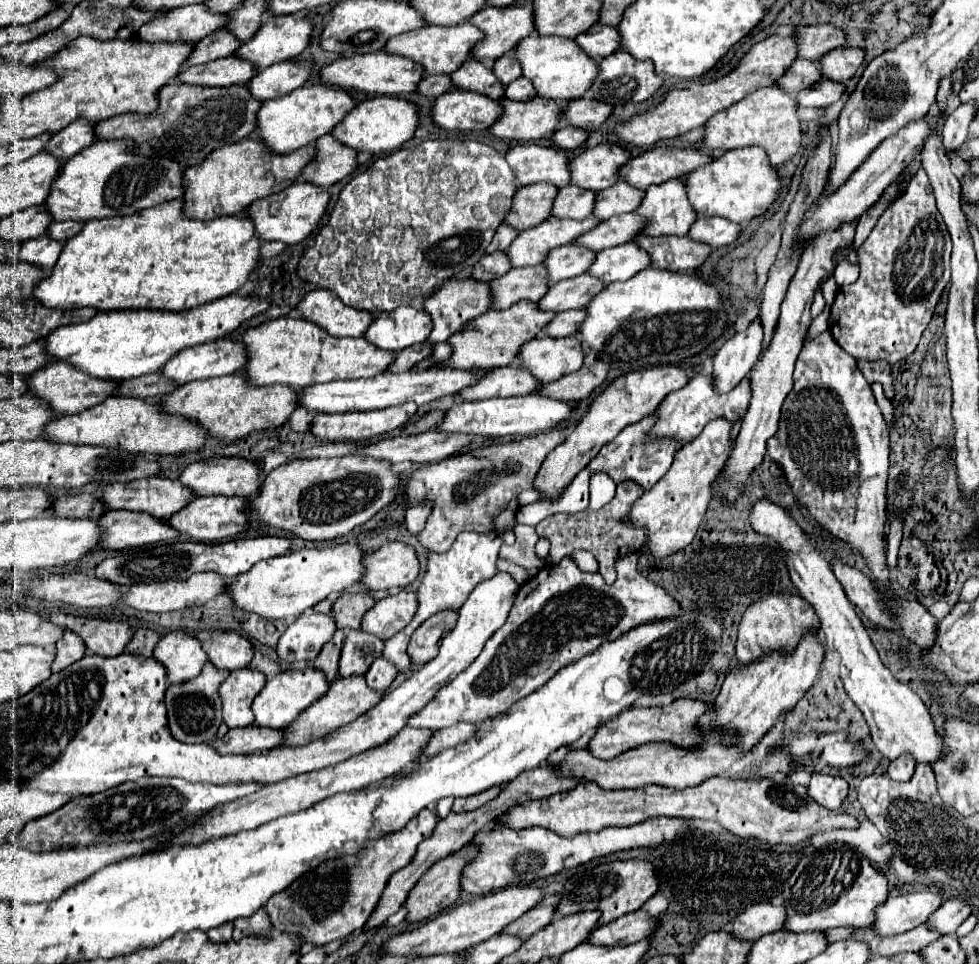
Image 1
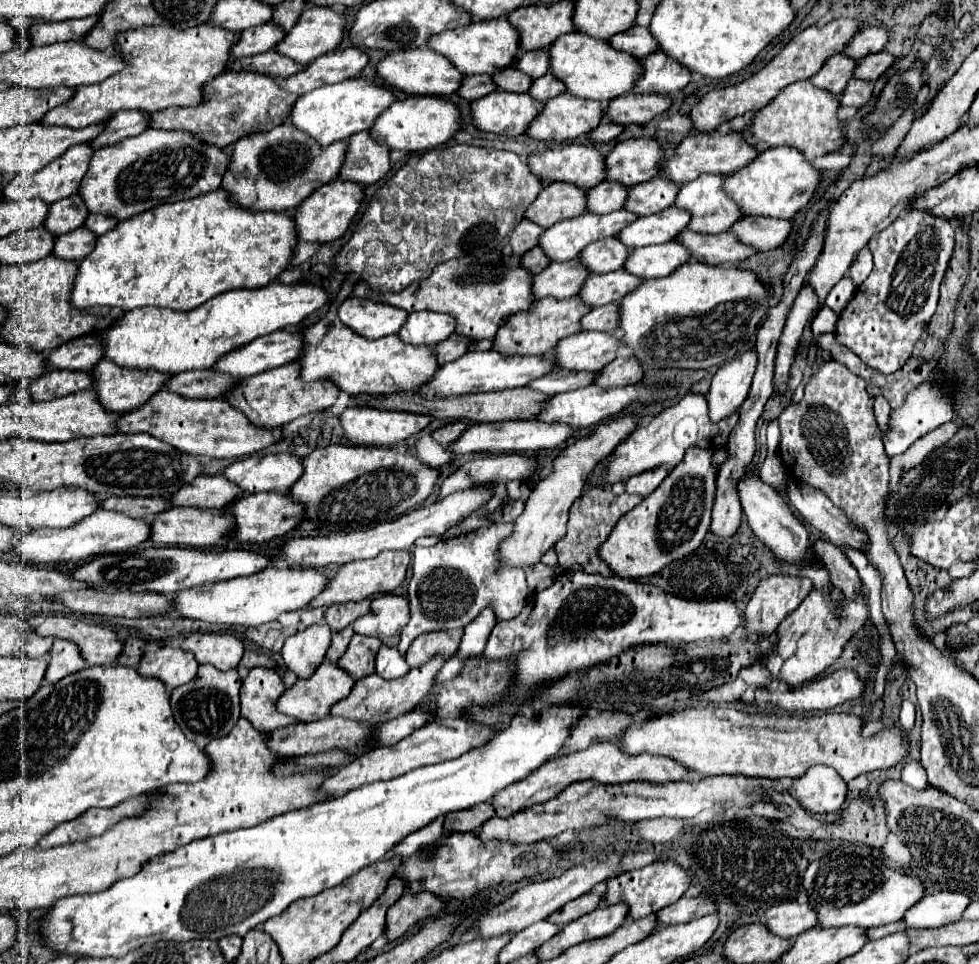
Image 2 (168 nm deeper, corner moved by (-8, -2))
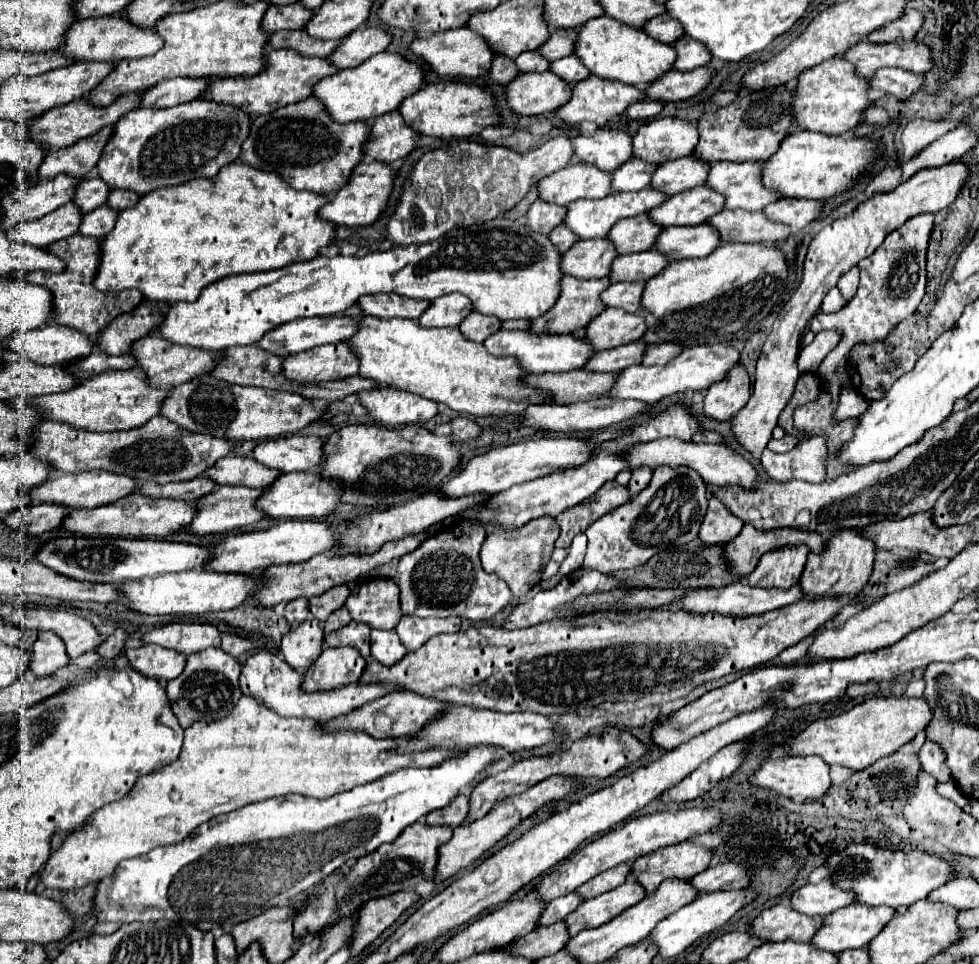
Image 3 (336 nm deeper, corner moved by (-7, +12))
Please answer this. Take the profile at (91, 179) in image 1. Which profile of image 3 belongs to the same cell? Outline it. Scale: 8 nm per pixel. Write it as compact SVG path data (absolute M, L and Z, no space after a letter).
M195 99L183 105L167 107L167 109L135 109L127 113L117 125L111 141L107 143L107 149L103 149L103 157L99 159L99 175L111 189L135 189L139 195L145 195L149 191L179 185L183 181L191 181L197 177L215 177L219 169L239 157L241 145L249 135L251 117L235 107L225 105L217 101L203 101Z

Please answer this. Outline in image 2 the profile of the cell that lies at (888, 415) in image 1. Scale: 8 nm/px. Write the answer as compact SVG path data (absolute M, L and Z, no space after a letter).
M876 397L874 413L876 413L876 421L878 421L880 429L882 429L882 431L888 431L888 427L890 427L890 413L892 413L892 407L888 405L888 401L886 401L884 397Z

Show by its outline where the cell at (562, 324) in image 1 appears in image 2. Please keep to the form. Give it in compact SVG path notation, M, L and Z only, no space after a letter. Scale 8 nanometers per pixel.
M608 303L604 307L596 307L586 313L580 321L582 331L612 331L616 329L616 303Z

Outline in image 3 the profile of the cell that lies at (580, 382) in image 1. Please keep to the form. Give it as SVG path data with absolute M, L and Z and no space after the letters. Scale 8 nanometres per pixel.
M661 343L661 345L649 345L647 353L643 357L643 365L665 365L671 359L675 359L685 347L679 343Z

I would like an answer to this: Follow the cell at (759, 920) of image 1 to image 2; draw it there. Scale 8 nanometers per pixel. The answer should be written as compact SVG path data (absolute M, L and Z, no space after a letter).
M780 903L766 909L764 925L772 935L778 935L782 939L794 939L796 935L800 935L800 931L816 925L816 913L808 905Z

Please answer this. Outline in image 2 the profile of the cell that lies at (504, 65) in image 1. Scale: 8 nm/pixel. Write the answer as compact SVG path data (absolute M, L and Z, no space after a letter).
M526 51L516 57L514 63L520 71L524 71L530 79L538 79L548 73L548 51Z

